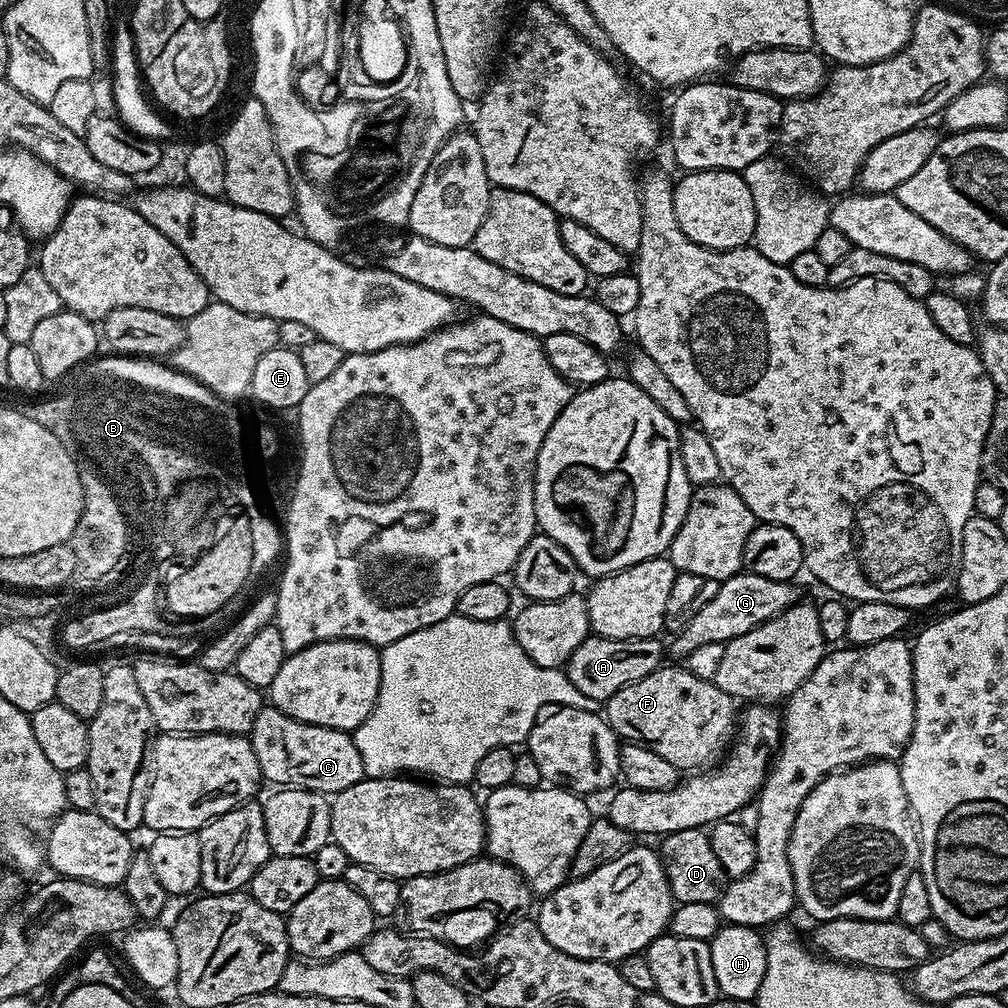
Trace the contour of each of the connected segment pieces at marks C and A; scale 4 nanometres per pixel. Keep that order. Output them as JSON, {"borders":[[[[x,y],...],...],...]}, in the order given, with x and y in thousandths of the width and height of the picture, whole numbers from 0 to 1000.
{"borders":[[[[269,700],[259,701],[256,712],[252,712],[252,720],[248,727],[250,743],[256,752],[258,769],[270,780],[303,782],[322,788],[332,788],[343,784],[343,780],[351,780],[351,776],[362,773],[359,760],[359,748],[355,748],[352,733],[339,724],[331,724],[323,720],[312,720],[304,716],[296,716],[296,712],[288,712],[280,708],[280,704]]],[[[585,629],[577,637],[577,641],[573,641],[573,645],[569,645],[569,649],[565,649],[562,669],[565,673],[565,677],[569,677],[569,682],[577,685],[577,688],[581,688],[581,692],[600,696],[619,681],[633,677],[633,673],[641,673],[641,669],[656,662],[658,655],[655,654],[660,654],[661,643],[658,638],[655,640],[653,636],[651,631],[618,635],[617,633],[601,633]]]]}

